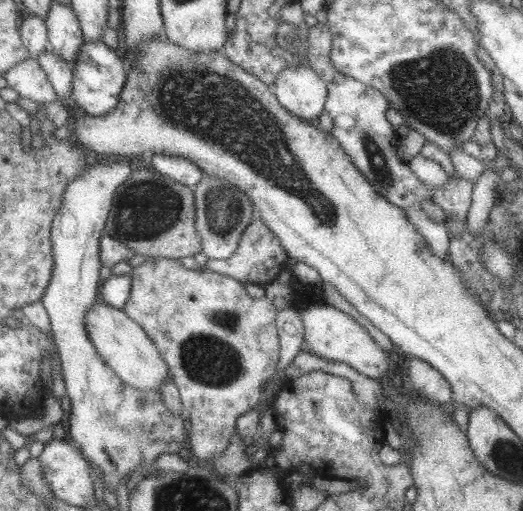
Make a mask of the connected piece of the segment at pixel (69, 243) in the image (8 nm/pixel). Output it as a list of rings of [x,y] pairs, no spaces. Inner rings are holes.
[[[129,159],[116,161],[110,160],[104,163],[96,162],[87,169],[82,176],[78,176],[71,184],[67,185],[63,197],[63,208],[60,209],[54,225],[52,225],[52,242],[55,243],[55,272],[52,275],[51,285],[47,289],[41,303],[44,305],[50,317],[51,332],[58,347],[58,356],[62,364],[62,376],[66,383],[66,393],[71,400],[71,413],[69,421],[65,425],[67,435],[79,444],[84,457],[94,463],[103,474],[103,481],[106,488],[116,492],[120,487],[120,481],[127,475],[134,473],[140,467],[146,467],[150,472],[149,465],[156,463],[162,453],[180,453],[188,447],[190,421],[185,414],[179,416],[166,405],[163,395],[158,390],[143,390],[132,387],[128,382],[112,369],[112,366],[100,356],[94,342],[91,340],[87,330],[87,311],[96,305],[100,289],[100,269],[103,262],[102,240],[107,227],[106,221],[112,213],[114,193],[126,179],[132,175],[132,165]]]

